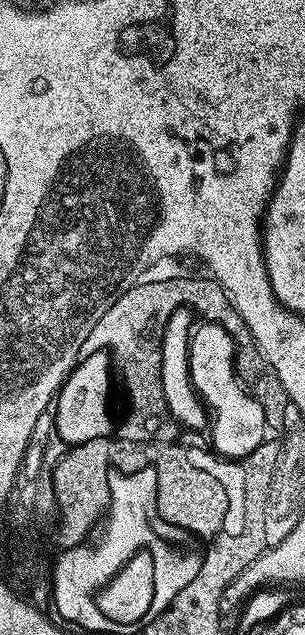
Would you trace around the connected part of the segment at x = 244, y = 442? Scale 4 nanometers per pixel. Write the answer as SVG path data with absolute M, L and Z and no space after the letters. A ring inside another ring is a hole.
M204 321L199 325L189 339L189 369L192 384L212 416L210 441L213 450L222 458L242 459L265 444L268 426L262 402L257 396L252 397L238 381L232 336L220 324Z

